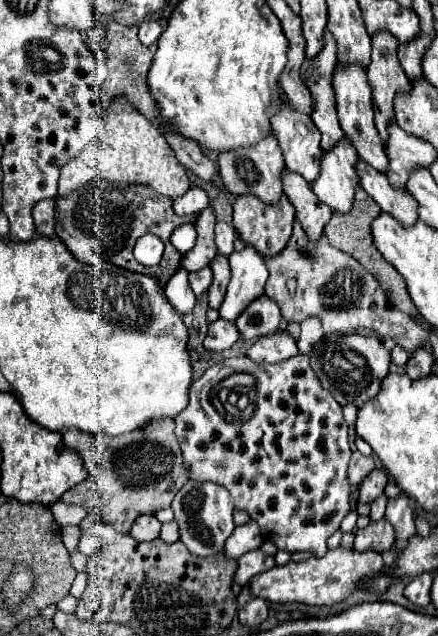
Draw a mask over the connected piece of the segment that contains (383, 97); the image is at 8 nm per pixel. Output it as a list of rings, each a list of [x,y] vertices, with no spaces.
[[[379,31],[379,33],[373,33],[371,35],[371,45],[373,45],[373,51],[371,51],[371,63],[367,65],[367,81],[371,85],[371,99],[373,99],[373,111],[375,111],[375,125],[377,125],[377,131],[383,139],[383,143],[387,141],[387,125],[389,125],[389,119],[395,115],[393,111],[393,99],[397,95],[397,91],[407,91],[411,89],[411,81],[407,81],[407,75],[403,73],[403,67],[399,65],[399,59],[397,59],[397,45],[399,41],[395,41],[395,37],[387,31]]]

